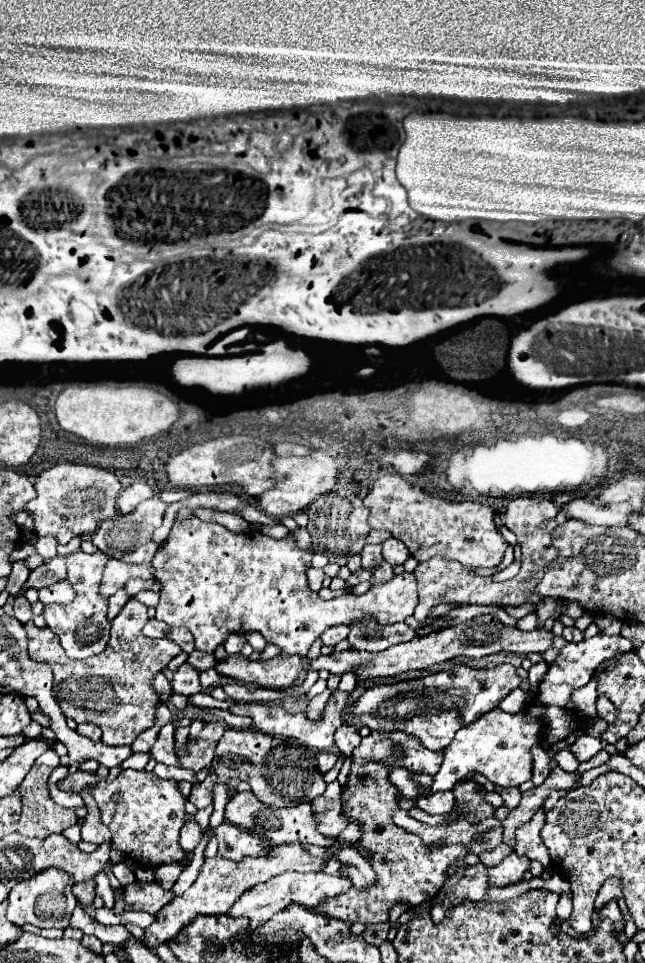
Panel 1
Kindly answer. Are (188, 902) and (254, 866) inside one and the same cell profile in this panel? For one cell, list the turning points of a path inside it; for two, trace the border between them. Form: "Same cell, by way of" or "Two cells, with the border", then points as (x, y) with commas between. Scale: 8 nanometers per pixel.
Same cell, by way of (206, 909), (211, 901), (227, 897), (244, 867)

